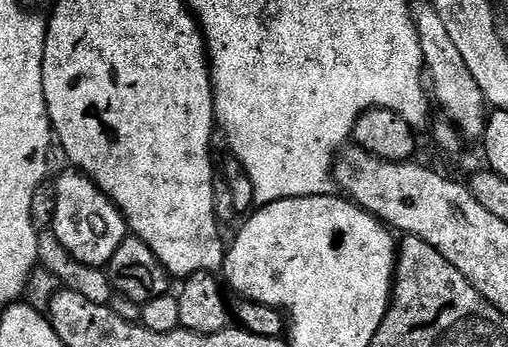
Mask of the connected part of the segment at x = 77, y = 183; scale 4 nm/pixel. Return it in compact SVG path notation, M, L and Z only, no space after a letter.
M68 167L68 170L54 181L56 187L56 202L54 203L54 219L50 226L50 231L78 259L78 263L86 263L97 267L107 266L110 259L114 259L114 251L122 247L122 243L130 236L127 221L125 221L120 208L111 201L107 195L93 183L92 178L87 177L75 167Z

